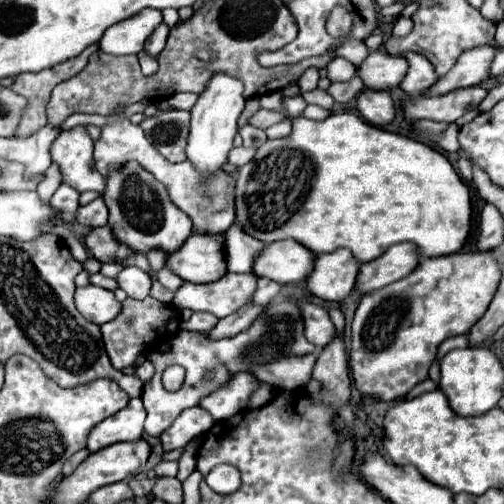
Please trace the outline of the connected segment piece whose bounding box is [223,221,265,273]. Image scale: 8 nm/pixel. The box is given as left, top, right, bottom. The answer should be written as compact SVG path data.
M237 221L225 231L223 239L225 239L227 269L233 273L249 273L253 257L263 249L265 243L249 237Z

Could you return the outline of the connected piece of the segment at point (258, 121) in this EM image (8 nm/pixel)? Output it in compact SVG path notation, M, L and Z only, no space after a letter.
M259 109L251 119L249 119L249 125L253 127L259 127L259 129L267 129L269 125L275 125L279 121L285 119L285 113L283 111L267 111L267 109Z

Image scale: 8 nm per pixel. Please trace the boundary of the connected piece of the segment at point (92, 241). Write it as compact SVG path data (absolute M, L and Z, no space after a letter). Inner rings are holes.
M103 225L103 227L95 227L91 229L85 239L83 239L85 247L89 249L89 253L101 261L101 263L111 263L111 261L117 261L121 263L123 259L127 259L129 255L133 255L135 251L129 247L129 245L123 245L113 229L109 225Z

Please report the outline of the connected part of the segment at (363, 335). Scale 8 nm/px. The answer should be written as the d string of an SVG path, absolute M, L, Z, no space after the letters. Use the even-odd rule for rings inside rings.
M495 249L491 251L473 251L473 253L455 253L447 257L419 259L419 265L407 277L379 289L377 293L369 293L361 299L353 323L351 323L351 347L349 347L349 365L355 387L363 395L373 395L379 401L395 401L407 395L417 383L427 379L429 367L435 359L437 347L447 337L463 335L469 327L481 319L485 309L489 307L497 285L501 281L501 265L495 257Z

